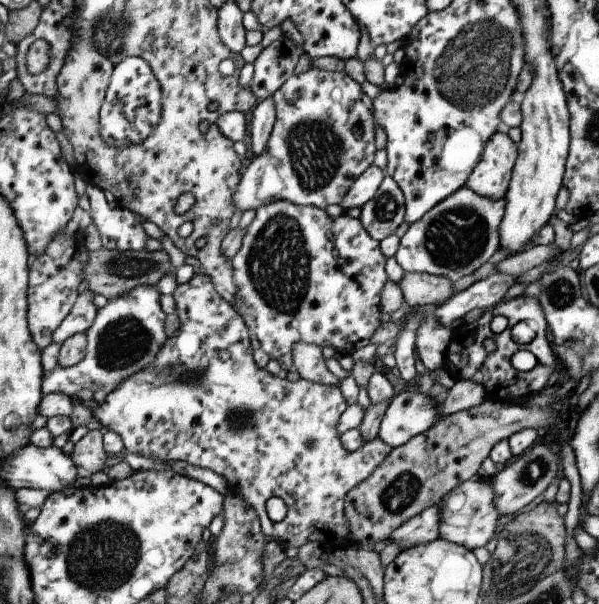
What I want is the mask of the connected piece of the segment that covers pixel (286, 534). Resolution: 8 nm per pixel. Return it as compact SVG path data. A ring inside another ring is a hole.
M203 273L194 274L191 279L174 289L172 293L174 303L176 303L176 313L180 320L179 329L172 337L166 339L166 343L162 345L162 349L158 351L156 359L140 369L138 373L126 377L116 389L107 391L105 401L92 411L94 421L99 422L104 428L103 431L115 431L124 444L123 456L127 454L138 454L143 457L154 457L161 461L186 461L194 467L207 467L212 469L218 475L222 475L227 481L229 492L240 495L242 499L246 499L246 503L256 511L258 519L261 523L262 533L268 537L275 537L277 541L283 545L283 549L287 550L292 547L301 547L308 542L317 541L324 545L325 549L330 552L338 549L340 544L353 544L355 536L350 533L350 527L346 521L344 513L344 501L346 494L356 486L360 485L365 479L368 479L374 469L378 465L382 465L382 461L386 459L386 455L392 451L392 447L382 441L380 437L363 443L356 451L346 451L340 439L340 433L336 429L338 416L340 411L348 405L340 392L339 385L322 385L318 382L311 382L302 378L297 381L289 381L283 375L273 375L268 372L266 367L258 367L253 360L253 349L250 344L249 329L242 319L242 316L228 303L218 295L218 291L212 285L212 279ZM270 497L280 497L287 506L286 517L282 521L274 522L268 517L265 503Z

